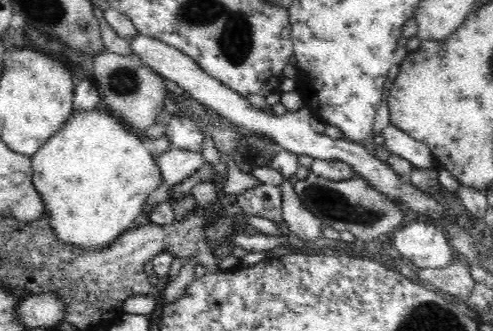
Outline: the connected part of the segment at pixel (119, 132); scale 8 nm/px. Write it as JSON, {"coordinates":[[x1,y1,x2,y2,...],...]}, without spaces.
{"coordinates":[[100,106,89,112,74,112,65,126,41,146,32,157,32,183,41,195,45,214,49,215,57,240,80,247,85,252,97,252,136,226,134,222,143,215,149,194,162,180,161,169,148,145,141,132,123,124,106,107]]}

